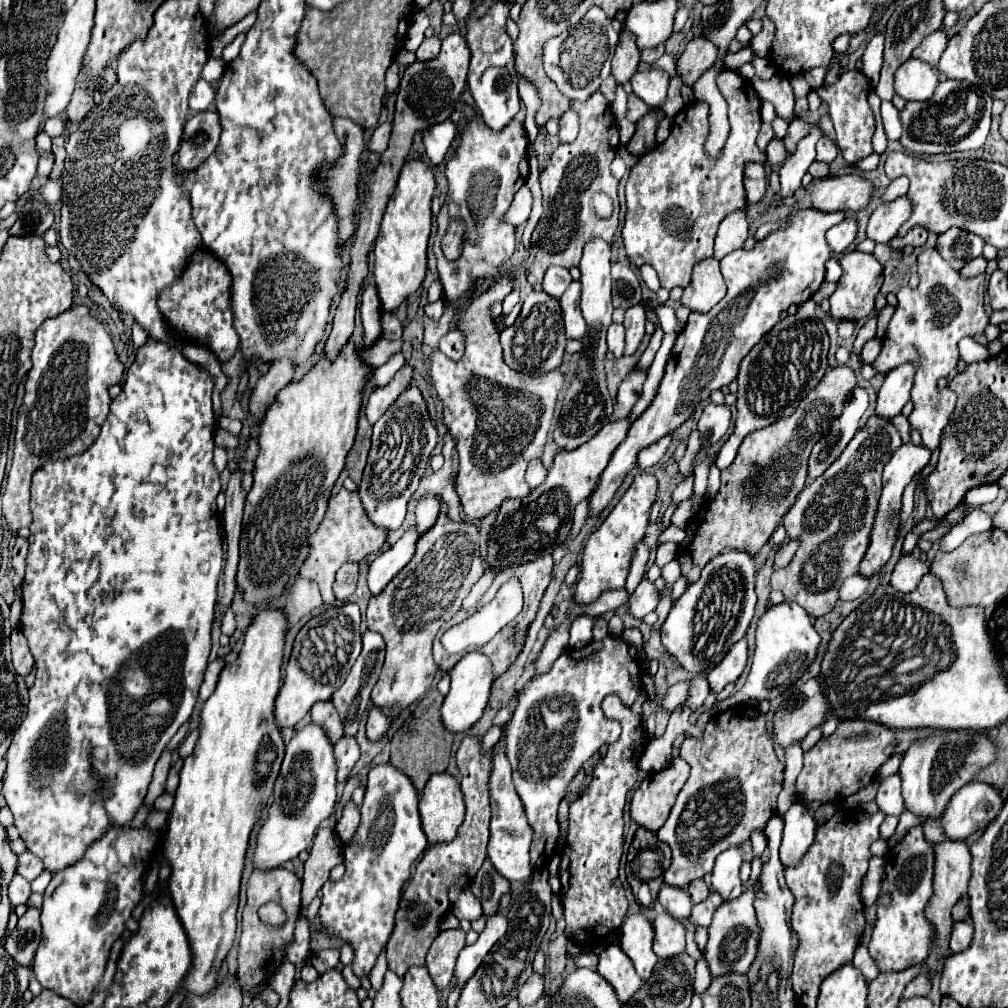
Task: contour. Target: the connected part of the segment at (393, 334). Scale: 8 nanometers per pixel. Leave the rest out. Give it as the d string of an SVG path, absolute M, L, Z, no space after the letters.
M394 313L382 315L382 337L388 341L396 341L402 337L402 323Z

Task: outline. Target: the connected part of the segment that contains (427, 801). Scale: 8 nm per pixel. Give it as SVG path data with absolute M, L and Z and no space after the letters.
M436 773L420 795L422 829L430 845L450 843L464 819L460 783L450 773Z

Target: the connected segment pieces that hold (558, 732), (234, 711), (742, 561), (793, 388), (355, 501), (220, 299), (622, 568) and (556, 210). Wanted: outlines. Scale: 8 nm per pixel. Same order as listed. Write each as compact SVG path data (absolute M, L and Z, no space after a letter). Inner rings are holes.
M622 637L592 641L580 651L562 653L552 669L538 675L518 691L518 707L506 723L506 757L512 765L512 779L524 803L526 817L534 829L530 847L532 863L548 863L558 839L556 811L568 793L570 781L594 753L620 735L614 721L606 721L600 703L606 695L618 695L626 707L632 707L642 689L642 669L628 655L628 643Z
M276 607L258 609L256 619L246 631L238 661L224 667L216 691L204 703L200 715L200 739L194 747L194 753L184 759L180 771L180 785L174 795L174 807L170 809L162 863L170 865L172 869L168 879L168 895L186 931L192 951L192 967L182 981L182 987L190 995L204 995L214 987L218 967L232 947L240 879L244 871L250 831L254 829L262 815L262 809L266 807L266 801L280 771L280 763L284 759L284 741L280 729L274 723L274 699L282 681L280 663L284 649L284 631L286 617L282 611L278 611Z
M726 551L716 555L704 569L696 583L692 583L678 601L674 601L664 625L662 625L662 643L666 651L676 657L676 661L692 673L704 673L714 669L732 643L732 633L736 629L736 641L744 637L750 619L754 617L754 605L756 605L756 593L754 593L754 575L756 575L756 563L750 553L742 551ZM706 593L708 609L710 609L710 625L706 623L704 637L700 637L694 643L694 615L696 615L696 603Z
M800 307L796 315L788 315L778 321L770 333L766 333L758 345L744 357L738 373L738 419L736 429L722 445L716 467L726 469L744 441L744 437L756 429L768 427L774 421L788 417L796 411L800 399L804 399L812 387L824 377L828 369L828 333L822 325L822 319L814 315L814 309Z
M340 489L334 497L330 497L326 517L324 517L322 525L318 527L318 531L310 537L310 555L308 555L306 563L302 565L300 577L306 577L306 579L318 583L324 605L332 605L336 601L334 593L332 593L336 571L348 561L360 563L370 553L378 553L382 549L384 541L386 541L386 531L382 527L376 527L368 519L368 515L362 507L360 495Z
M200 249L194 255L194 263L186 269L186 275L174 283L174 287L166 287L158 297L158 307L162 307L162 315L172 327L178 327L184 335L190 335L194 343L208 345L220 361L226 361L238 349L238 335L232 327L232 311L230 311L230 275L226 267L212 257L208 251Z
M642 473L634 479L630 489L622 495L622 499L616 503L612 513L604 519L604 523L588 537L582 565L580 565L580 579L576 583L574 601L576 605L588 605L594 603L606 589L622 589L628 565L632 559L634 545L644 537L650 517L650 507L656 499L656 477L652 473Z
M596 91L584 103L572 103L572 109L580 115L580 133L576 141L562 143L550 157L548 165L540 173L540 187L544 193L544 215L532 233L530 255L526 259L526 279L530 285L542 283L548 267L578 267L582 247L592 237L602 237L612 243L618 227L618 215L606 219L598 217L592 207L596 193L606 193L614 201L614 213L618 213L618 179L610 173L610 163L620 145L618 123L612 117L610 103Z

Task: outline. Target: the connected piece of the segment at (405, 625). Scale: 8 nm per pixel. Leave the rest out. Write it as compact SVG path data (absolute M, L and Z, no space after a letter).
M440 513L438 521L418 539L416 555L412 561L386 585L386 589L370 599L366 617L368 629L382 633L386 641L386 661L378 683L372 689L372 703L382 709L390 709L392 715L398 709L406 709L412 701L422 697L434 683L440 667L432 659L432 641L438 629L460 609L462 601L470 593L472 585L482 577L482 557L480 557L480 531L474 523L452 523L446 513Z

